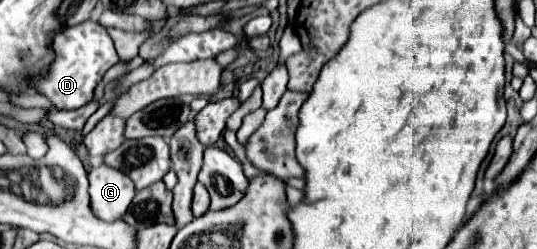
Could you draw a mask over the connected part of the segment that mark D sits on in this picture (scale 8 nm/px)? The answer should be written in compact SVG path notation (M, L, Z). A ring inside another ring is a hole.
M84 21L80 25L64 29L54 37L52 47L56 51L56 59L48 67L48 73L36 83L38 83L38 91L46 95L52 101L52 105L58 109L78 109L90 103L94 97L94 89L104 77L104 73L120 61L114 41L108 35L106 27L94 21Z

